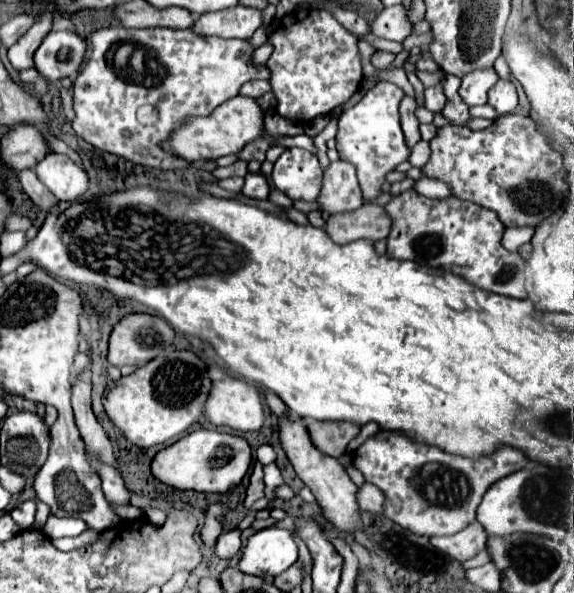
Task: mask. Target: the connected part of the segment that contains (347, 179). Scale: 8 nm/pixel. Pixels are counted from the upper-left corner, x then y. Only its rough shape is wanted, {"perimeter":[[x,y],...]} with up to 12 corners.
{"perimeter":[[341,159],[323,171],[317,197],[329,215],[363,205],[355,167]]}

